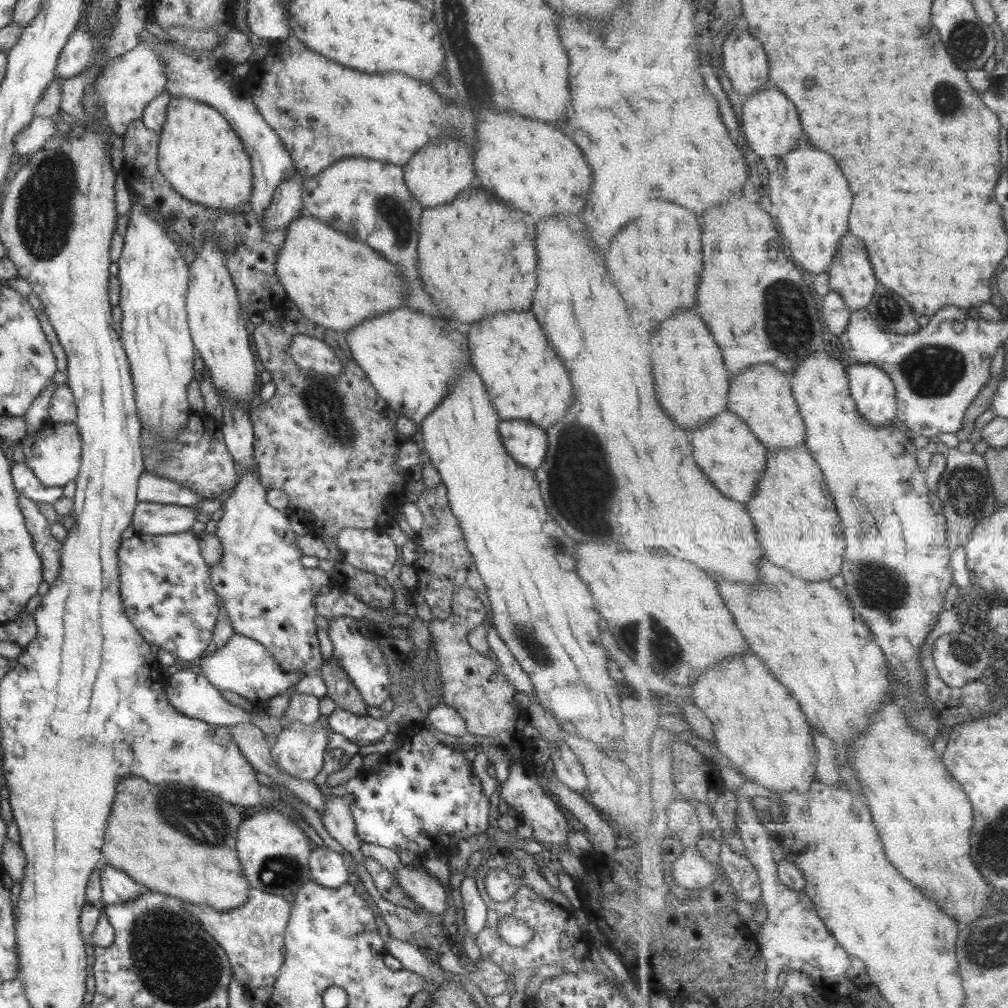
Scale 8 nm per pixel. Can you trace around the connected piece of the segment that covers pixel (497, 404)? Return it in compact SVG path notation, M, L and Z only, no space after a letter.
M497 312L471 324L467 330L469 358L481 377L500 420L523 419L545 430L569 408L569 374L547 344L543 330L529 312Z

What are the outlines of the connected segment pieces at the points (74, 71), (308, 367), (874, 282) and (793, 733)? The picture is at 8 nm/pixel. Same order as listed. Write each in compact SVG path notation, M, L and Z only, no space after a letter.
M82 26L76 28L57 57L55 71L58 78L69 79L86 70L95 51L96 42L92 36Z
M294 334L287 354L298 368L304 371L331 376L342 371L341 365L337 362L335 354L329 350L329 346L325 346L315 338L309 338L309 334L307 336Z
M847 233L828 271L830 287L839 291L852 310L867 308L876 296L879 279L861 238Z
M739 654L721 666L711 666L693 684L693 702L713 721L716 744L749 780L779 794L783 792L804 793L817 780L817 748L811 736L811 723L795 699L780 680L777 680L763 659L755 654Z

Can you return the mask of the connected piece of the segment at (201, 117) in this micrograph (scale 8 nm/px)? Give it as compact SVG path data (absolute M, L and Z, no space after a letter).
M169 95L165 115L156 167L170 188L193 204L223 212L249 202L252 179L249 157L227 122L213 108L181 96Z

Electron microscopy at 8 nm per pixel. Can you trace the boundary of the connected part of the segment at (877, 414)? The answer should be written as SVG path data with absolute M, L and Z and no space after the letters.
M850 362L847 367L852 397L873 426L887 427L898 417L896 383L880 366Z

